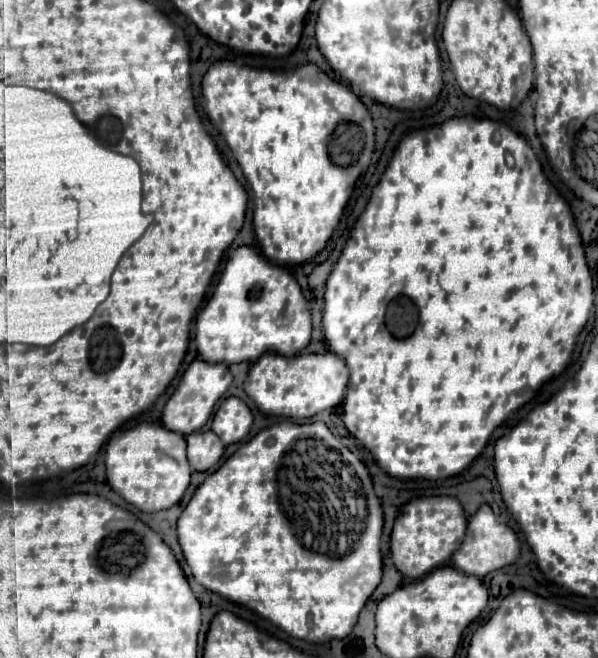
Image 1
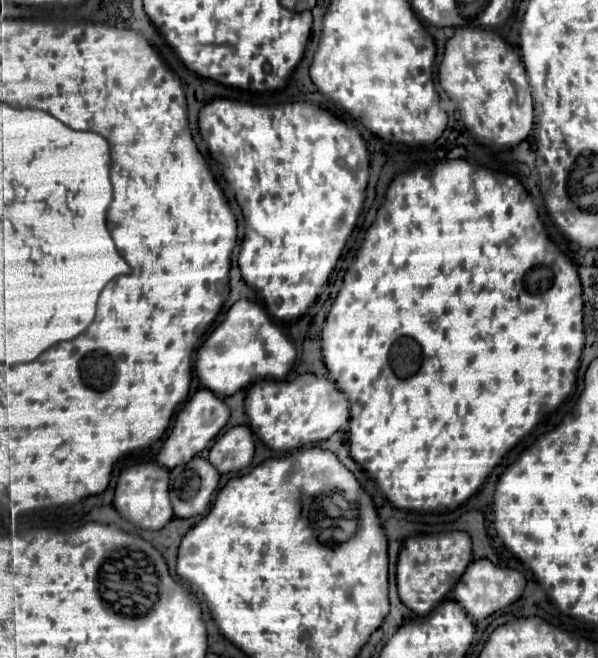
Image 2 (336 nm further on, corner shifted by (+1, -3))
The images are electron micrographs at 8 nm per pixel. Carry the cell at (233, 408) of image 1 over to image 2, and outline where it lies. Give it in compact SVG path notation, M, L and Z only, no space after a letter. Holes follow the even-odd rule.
M239 425L221 435L209 451L209 463L223 475L241 471L253 461L253 433L247 425Z

